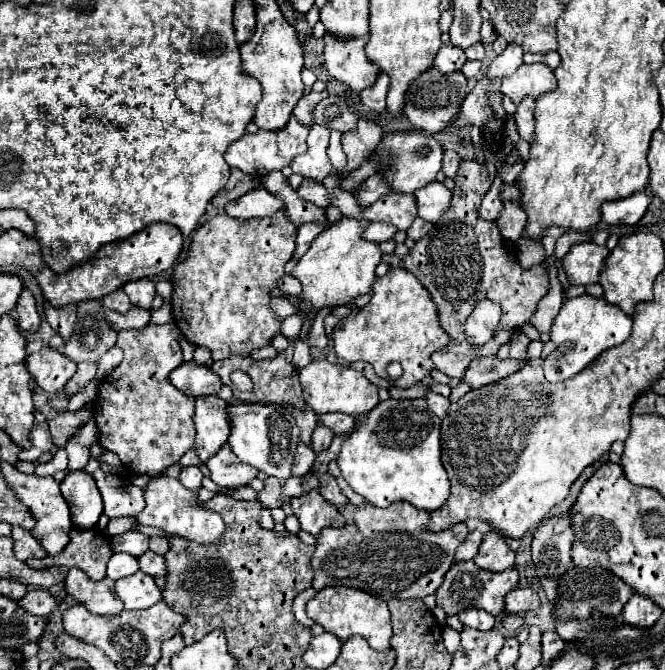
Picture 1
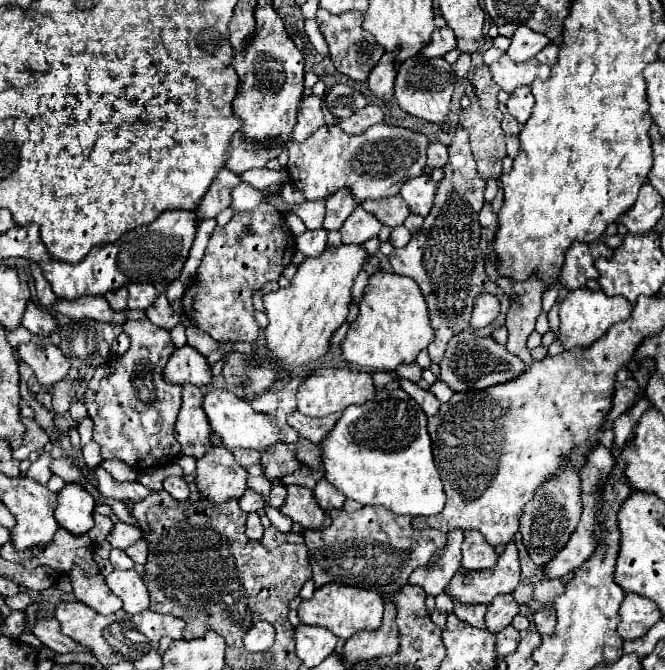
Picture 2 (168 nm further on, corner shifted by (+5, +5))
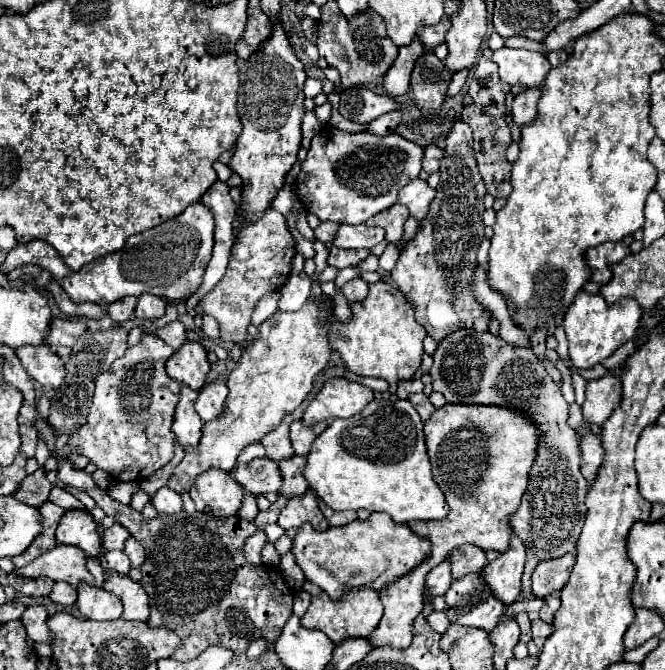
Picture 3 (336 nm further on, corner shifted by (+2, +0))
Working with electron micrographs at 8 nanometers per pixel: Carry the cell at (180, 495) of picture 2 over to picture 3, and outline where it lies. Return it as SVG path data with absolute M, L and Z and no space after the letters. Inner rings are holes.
M169 486L159 488L159 492L151 498L151 502L153 502L153 506L157 508L159 514L175 514L175 512L181 512L183 510L181 494L175 492Z

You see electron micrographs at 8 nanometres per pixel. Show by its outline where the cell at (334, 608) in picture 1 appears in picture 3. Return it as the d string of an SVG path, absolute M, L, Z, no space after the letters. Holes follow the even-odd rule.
M359 588L359 590L347 590L341 600L333 602L325 592L311 598L311 606L301 618L301 624L305 628L315 628L325 632L335 644L341 644L347 638L367 638L369 632L373 632L383 616L383 606L375 590Z

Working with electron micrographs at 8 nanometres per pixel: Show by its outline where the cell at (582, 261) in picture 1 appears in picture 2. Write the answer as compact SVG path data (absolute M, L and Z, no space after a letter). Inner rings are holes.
M572 243L568 247L560 277L560 283L568 291L584 287L588 279L598 279L598 271L594 267L596 257L602 255L598 247L598 243Z

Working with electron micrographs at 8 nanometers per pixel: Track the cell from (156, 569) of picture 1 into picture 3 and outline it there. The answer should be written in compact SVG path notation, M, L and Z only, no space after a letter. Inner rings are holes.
M129 538L129 540L127 540L127 544L125 544L125 554L129 556L131 568L135 568L135 570L139 570L141 564L145 562L145 550L143 550L143 546L141 546L135 538Z

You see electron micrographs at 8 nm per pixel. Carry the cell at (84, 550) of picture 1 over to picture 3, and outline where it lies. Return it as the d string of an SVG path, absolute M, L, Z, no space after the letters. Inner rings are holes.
M57 544L49 552L41 554L41 558L33 560L31 564L27 564L23 568L17 568L15 572L19 576L27 576L27 578L47 576L55 582L69 582L71 586L77 588L81 582L95 584L95 578L87 570L85 562L87 562L87 556L77 546Z

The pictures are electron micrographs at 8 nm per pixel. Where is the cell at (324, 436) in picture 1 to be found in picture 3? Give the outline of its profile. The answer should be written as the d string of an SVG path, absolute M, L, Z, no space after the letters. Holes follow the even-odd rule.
M297 454L291 456L291 458L279 460L281 474L283 474L283 486L281 486L279 492L283 492L287 498L301 496L301 494L305 494L309 490L309 482L303 476L305 464L307 464L307 458L297 456Z

